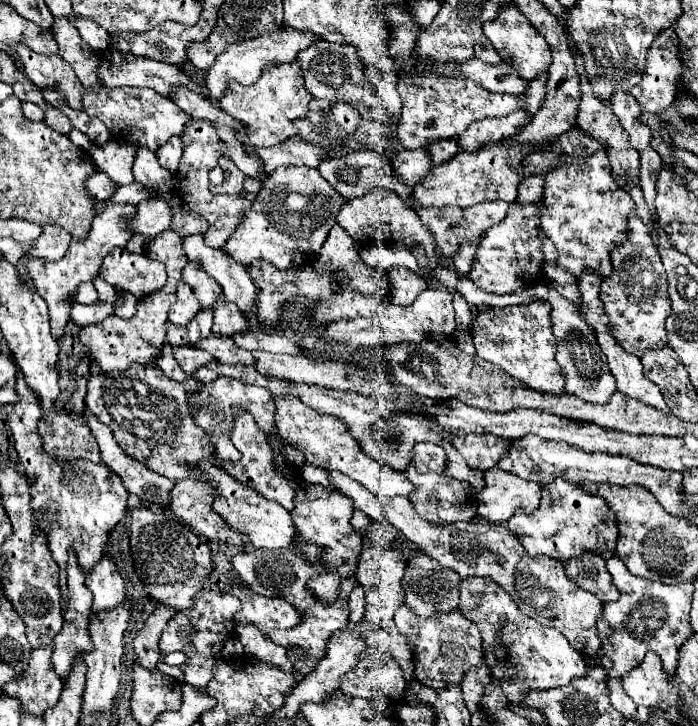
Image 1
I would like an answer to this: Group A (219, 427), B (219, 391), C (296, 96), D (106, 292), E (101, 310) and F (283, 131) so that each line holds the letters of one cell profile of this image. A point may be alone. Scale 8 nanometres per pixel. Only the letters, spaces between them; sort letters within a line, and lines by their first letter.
A B
C F
D
E

